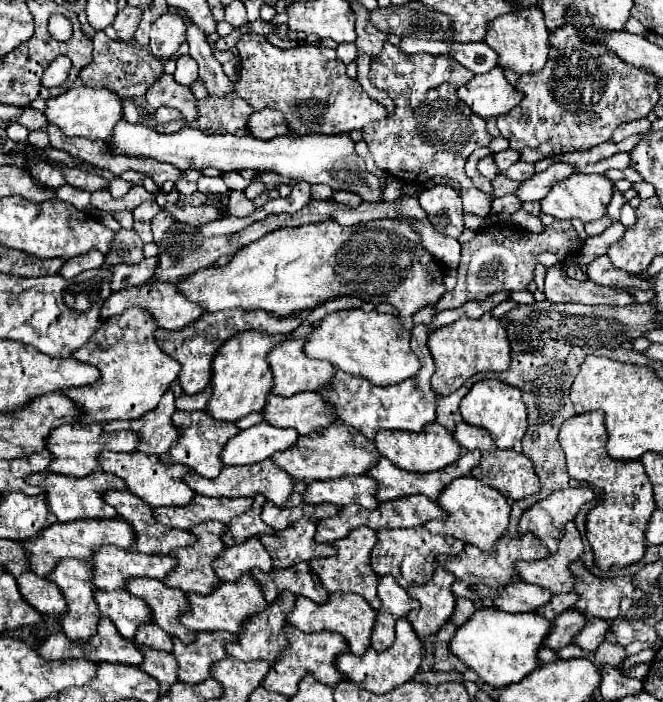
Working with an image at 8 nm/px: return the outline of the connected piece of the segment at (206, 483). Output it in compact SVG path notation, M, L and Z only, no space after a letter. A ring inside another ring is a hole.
M265 459L263 463L255 463L251 467L225 467L217 479L207 479L207 477L201 477L201 475L191 471L191 473L187 473L185 481L199 495L207 495L207 497L253 497L253 495L265 495L267 501L273 501L277 507L283 507L287 503L287 499L291 497L293 489L295 489L295 479L285 469L275 465L271 459Z

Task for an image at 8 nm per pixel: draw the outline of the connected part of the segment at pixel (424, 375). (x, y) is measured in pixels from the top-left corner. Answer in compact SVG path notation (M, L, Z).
M415 325L413 327L413 337L411 337L411 347L415 355L421 359L421 371L397 385L387 385L387 387L375 387L373 383L367 383L367 379L351 377L345 371L337 371L333 377L333 391L319 391L321 397L329 403L335 405L337 409L337 419L353 425L357 431L361 431L367 439L375 439L377 431L381 429L403 429L403 431L415 431L421 433L425 431L427 425L435 423L437 413L435 413L435 393L429 385L429 379L433 375L433 357L427 347L427 327L425 325Z

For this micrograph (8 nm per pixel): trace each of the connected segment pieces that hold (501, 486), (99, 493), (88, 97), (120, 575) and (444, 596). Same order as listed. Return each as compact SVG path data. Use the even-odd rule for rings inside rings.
M459 423L453 437L455 437L457 443L461 443L461 447L481 451L481 463L473 471L475 479L483 481L485 485L489 485L493 489L499 489L509 499L525 499L525 497L531 497L531 495L541 491L541 485L539 485L539 479L537 479L537 475L533 471L531 459L527 455L523 455L523 453L515 453L513 449L507 449L507 451L497 449L493 439L491 439L491 433L487 429L471 427L467 423Z
M97 471L95 475L87 475L83 479L77 477L67 477L67 475L59 475L59 473L35 473L29 475L29 483L33 485L41 485L45 487L45 495L47 495L47 503L51 507L51 513L57 517L57 521L77 521L77 519L117 519L119 515L115 513L115 509L105 503L103 495L107 491L123 491L127 489L127 485L123 483L123 479L119 479L117 475L105 473L105 471Z
M71 87L69 91L65 91L63 95L55 97L55 99L47 99L47 109L45 109L45 117L59 125L61 131L67 137L85 137L85 139L93 139L93 141L109 141L109 137L113 135L113 127L123 119L123 103L121 97L115 95L113 91L107 91L103 87Z
M103 547L91 563L95 567L93 585L103 591L127 589L131 577L153 577L163 581L177 567L173 557L145 555L135 549L123 551L119 547Z
M437 567L435 575L423 587L407 589L407 593L421 603L419 611L411 611L407 615L407 621L419 637L435 635L451 619L457 601L451 591L453 583L455 577L443 567Z

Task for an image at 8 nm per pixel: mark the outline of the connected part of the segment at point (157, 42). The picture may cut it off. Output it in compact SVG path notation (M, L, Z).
M165 13L151 25L151 41L149 49L157 59L171 59L179 45L185 41L185 27L183 19Z

